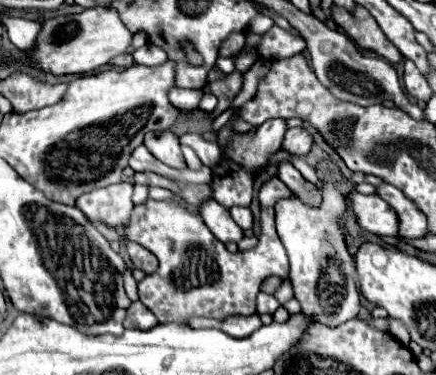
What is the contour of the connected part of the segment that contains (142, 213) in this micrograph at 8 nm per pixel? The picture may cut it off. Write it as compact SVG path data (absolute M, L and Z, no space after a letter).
M269 178L259 190L261 202L261 236L259 244L247 252L231 254L223 242L219 242L205 222L177 206L175 202L147 200L135 206L125 236L151 250L157 260L157 272L145 276L139 282L141 302L157 314L159 322L175 322L187 326L195 316L227 318L231 314L251 314L249 308L257 308L257 294L267 276L287 278L287 254L275 232L273 206L279 198L287 198L291 190L283 186L279 178Z

